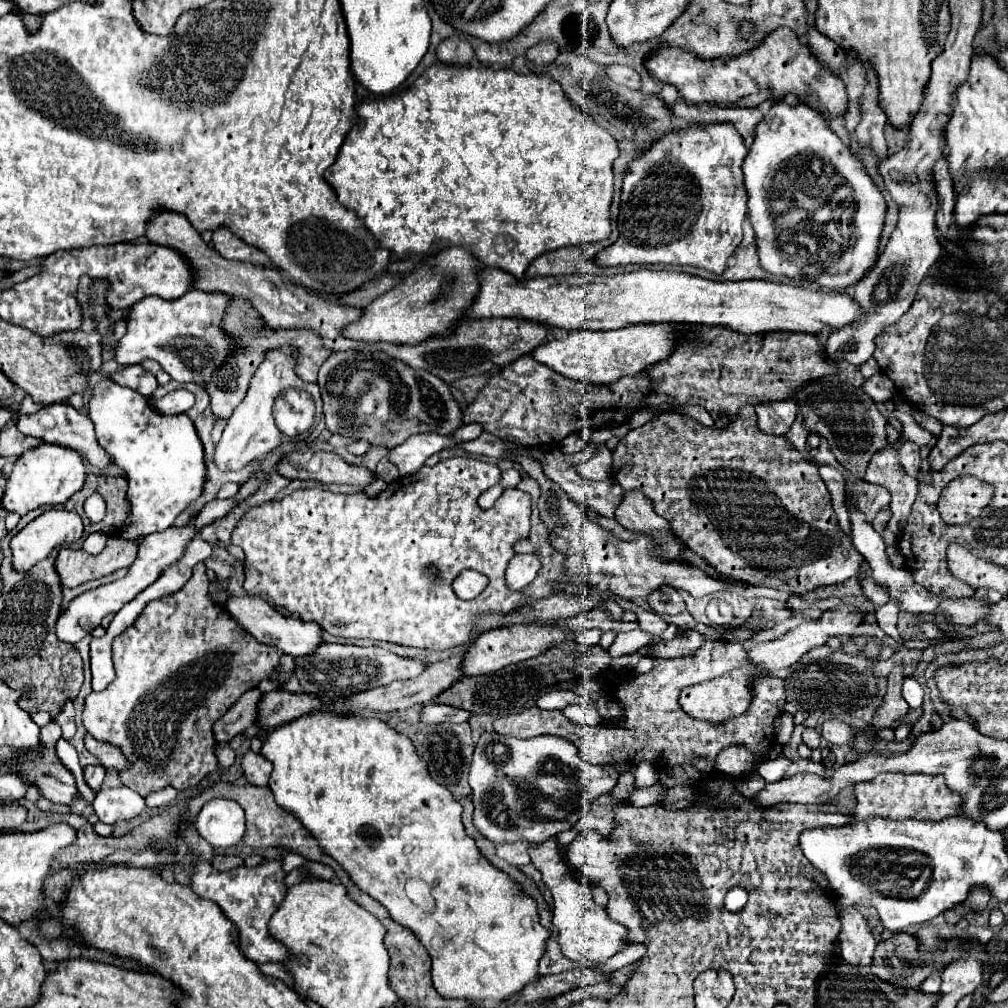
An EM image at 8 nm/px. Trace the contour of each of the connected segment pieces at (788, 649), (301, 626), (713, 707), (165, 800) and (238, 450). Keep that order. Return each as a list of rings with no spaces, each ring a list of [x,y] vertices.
[[[841,605],[841,609],[829,609],[829,611],[825,611],[821,617],[817,617],[817,619],[811,619],[811,621],[803,621],[803,623],[799,623],[797,627],[793,627],[791,631],[787,631],[783,637],[779,637],[779,639],[773,639],[773,641],[767,641],[767,643],[757,643],[755,647],[751,647],[749,651],[747,651],[747,655],[749,655],[749,659],[753,661],[753,663],[761,663],[761,667],[769,673],[773,673],[773,671],[777,671],[777,669],[781,669],[781,667],[789,667],[789,665],[793,665],[793,663],[797,663],[807,651],[811,651],[811,649],[817,649],[817,647],[823,647],[823,645],[827,645],[827,641],[831,639],[831,637],[837,637],[837,639],[841,639],[841,641],[845,641],[847,637],[853,637],[855,635],[855,629],[859,627],[859,625],[863,625],[865,623],[865,613],[857,613],[855,611],[855,607],[853,605]]]
[[[235,597],[235,599],[227,599],[227,611],[233,619],[237,619],[237,623],[241,623],[241,627],[245,627],[245,631],[249,631],[257,641],[261,643],[269,643],[279,647],[283,653],[291,655],[291,657],[307,657],[311,655],[325,639],[323,639],[323,629],[313,623],[313,621],[301,621],[301,619],[293,619],[293,617],[285,617],[283,613],[275,611],[265,599],[261,597]]]
[[[737,669],[731,671],[719,679],[707,681],[707,683],[699,683],[699,685],[691,685],[685,687],[679,695],[679,703],[683,707],[685,713],[689,713],[695,719],[705,719],[705,721],[725,721],[731,717],[741,715],[751,701],[751,687],[749,687],[749,677],[753,675],[753,671],[749,669]]]
[[[167,785],[167,787],[155,791],[155,793],[151,793],[151,795],[147,797],[147,807],[165,807],[165,805],[169,805],[175,797],[177,797],[177,789],[171,787],[171,785]]]
[[[285,347],[285,349],[277,349],[277,351],[267,351],[265,359],[261,361],[261,365],[257,367],[247,395],[241,401],[241,405],[233,411],[233,415],[227,421],[227,427],[223,431],[221,441],[217,443],[215,449],[215,463],[219,469],[223,471],[235,471],[245,467],[249,461],[273,451],[275,447],[279,447],[281,443],[289,441],[287,435],[283,435],[279,431],[279,427],[273,421],[273,405],[275,399],[285,391],[285,389],[303,389],[311,395],[311,399],[315,401],[315,412],[317,419],[323,413],[323,401],[321,391],[317,383],[307,383],[301,377],[297,377],[295,373],[295,365],[297,365],[297,351],[293,351],[293,347]]]

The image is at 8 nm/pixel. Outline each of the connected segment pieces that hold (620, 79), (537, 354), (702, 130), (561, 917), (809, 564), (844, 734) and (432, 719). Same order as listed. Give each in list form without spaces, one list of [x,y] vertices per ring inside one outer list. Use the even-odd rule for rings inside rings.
[[[609,65],[605,67],[605,77],[613,79],[613,83],[629,87],[629,89],[639,89],[641,87],[641,77],[635,69],[623,67],[623,65]]]
[[[629,325],[613,331],[569,331],[563,339],[543,343],[533,351],[533,357],[567,379],[579,379],[593,385],[613,385],[625,375],[637,375],[645,367],[655,365],[671,355],[673,343],[683,325]]]
[[[717,123],[707,127],[689,127],[665,135],[649,147],[629,167],[623,181],[621,211],[619,211],[619,239],[597,253],[599,267],[627,265],[627,263],[663,263],[663,265],[691,265],[721,275],[729,257],[737,251],[743,231],[741,225],[747,215],[747,191],[743,185],[743,159],[747,155],[743,137],[733,123]]]
[[[555,839],[529,845],[529,857],[531,863],[541,871],[543,883],[553,895],[553,923],[559,929],[559,945],[565,957],[599,965],[629,945],[629,933],[625,931],[625,927],[619,927],[619,923],[609,919],[605,907],[595,905],[589,887],[579,883],[569,871]]]
[[[753,405],[743,407],[733,427],[727,429],[705,427],[681,413],[653,417],[619,441],[613,453],[613,477],[623,489],[643,489],[655,503],[655,513],[667,519],[673,533],[723,577],[787,593],[807,593],[859,575],[863,557],[841,531],[817,465],[803,459],[787,437],[761,433]]]
[[[829,719],[823,723],[823,729],[821,729],[821,735],[827,743],[831,745],[847,745],[849,737],[853,735],[853,727],[843,723],[843,721],[837,721],[837,719]]]
[[[431,703],[431,705],[423,705],[421,709],[421,723],[425,725],[437,725],[437,723],[465,723],[471,717],[469,711],[457,709],[457,707],[445,707],[439,703]]]

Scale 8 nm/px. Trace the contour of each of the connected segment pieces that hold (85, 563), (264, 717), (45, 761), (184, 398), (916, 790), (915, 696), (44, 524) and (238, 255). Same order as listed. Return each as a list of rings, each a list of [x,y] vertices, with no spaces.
[[[117,535],[109,537],[105,549],[97,555],[91,555],[83,549],[61,549],[55,561],[55,569],[61,577],[63,587],[77,587],[85,581],[105,577],[121,567],[131,567],[137,559],[139,539],[117,539]]]
[[[275,689],[261,697],[257,721],[263,729],[273,729],[283,723],[289,723],[301,715],[315,713],[321,709],[323,701],[311,693],[291,693],[285,689]]]
[[[55,721],[41,727],[43,757],[33,759],[31,755],[25,755],[23,759],[19,759],[17,769],[23,773],[25,779],[29,779],[41,789],[43,797],[47,797],[53,803],[69,805],[73,803],[73,799],[79,797],[79,789],[71,771],[67,771],[59,763],[59,757],[55,755],[55,743],[59,737],[61,737],[61,727]]]
[[[175,389],[167,393],[163,399],[157,399],[155,409],[161,409],[161,413],[177,415],[177,413],[185,413],[187,409],[191,409],[193,403],[195,403],[193,393],[189,393],[187,389]]]
[[[879,775],[871,783],[857,783],[854,789],[857,798],[855,815],[867,817],[889,817],[889,819],[945,819],[961,813],[961,799],[947,789],[943,779],[925,775]]]
[[[905,677],[902,685],[902,695],[907,699],[911,709],[916,709],[923,704],[924,690],[913,677]]]
[[[51,509],[41,513],[37,519],[33,519],[20,530],[10,541],[15,571],[29,571],[37,561],[45,559],[55,547],[69,545],[73,541],[79,541],[83,535],[83,521],[75,511],[65,509]]]
[[[219,227],[215,233],[213,233],[213,247],[217,249],[217,253],[221,253],[225,259],[235,259],[235,261],[249,261],[249,263],[255,263],[255,265],[269,265],[269,257],[253,247],[253,245],[247,245],[243,243],[243,239],[239,241],[233,231],[229,231],[227,227]]]

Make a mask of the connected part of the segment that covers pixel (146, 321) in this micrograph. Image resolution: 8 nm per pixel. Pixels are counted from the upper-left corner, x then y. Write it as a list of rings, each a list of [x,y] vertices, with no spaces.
[[[189,291],[175,301],[161,297],[145,297],[133,305],[127,319],[127,335],[115,349],[115,359],[123,365],[135,365],[143,359],[155,359],[175,381],[191,381],[205,385],[213,379],[225,361],[233,355],[233,337],[225,335],[221,327],[225,309],[231,305],[225,293]]]

